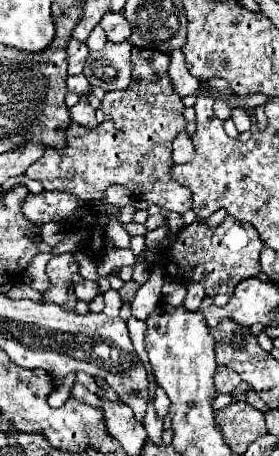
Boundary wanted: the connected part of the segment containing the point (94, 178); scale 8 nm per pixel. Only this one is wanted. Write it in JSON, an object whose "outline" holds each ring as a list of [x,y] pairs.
{"outline":[[[132,46],[132,76],[134,80],[126,90],[108,92],[102,100],[102,112],[104,122],[96,130],[88,130],[71,121],[67,128],[66,140],[68,148],[66,152],[58,154],[52,148],[46,148],[44,156],[36,160],[28,170],[26,176],[32,180],[38,180],[46,190],[60,190],[70,192],[72,196],[78,196],[78,200],[92,202],[102,198],[104,190],[112,184],[126,186],[138,200],[146,200],[148,204],[156,204],[162,210],[174,210],[178,214],[184,214],[192,208],[192,192],[178,182],[170,178],[170,166],[172,166],[172,138],[184,130],[186,120],[182,116],[182,98],[174,92],[174,86],[170,84],[168,76],[168,64],[170,56],[164,52],[152,52],[146,48]]]}

